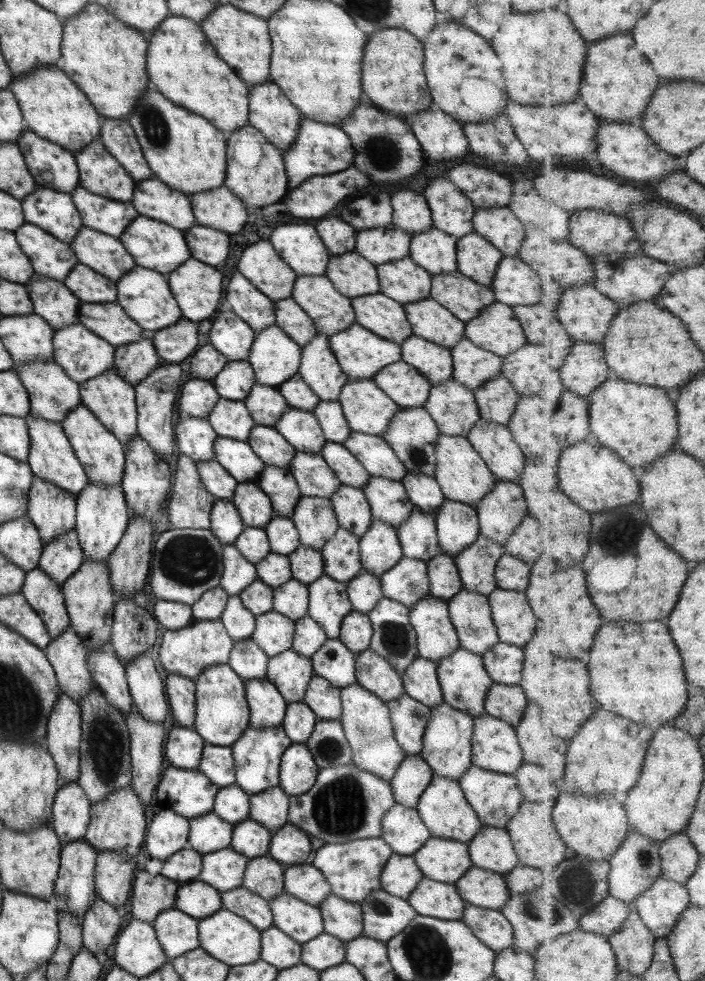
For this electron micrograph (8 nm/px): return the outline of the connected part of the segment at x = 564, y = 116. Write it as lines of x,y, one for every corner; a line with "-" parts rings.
507,102
505,114
517,140
531,158
533,168
597,156
598,142
595,140
601,119
583,102
568,102
559,106
517,106
513,102

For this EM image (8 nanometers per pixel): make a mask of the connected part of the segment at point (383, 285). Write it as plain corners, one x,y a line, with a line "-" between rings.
408,256
376,266
380,294
399,305
430,299
431,277

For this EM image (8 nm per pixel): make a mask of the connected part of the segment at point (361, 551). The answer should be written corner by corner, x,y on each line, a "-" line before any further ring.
371,519
369,530
358,541
358,555
363,572
377,578
395,566
402,557
395,527
377,519

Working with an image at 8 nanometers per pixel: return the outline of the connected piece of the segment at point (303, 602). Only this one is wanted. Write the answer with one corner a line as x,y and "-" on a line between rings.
290,579
285,584
272,588
272,611
296,621
306,615
308,588

